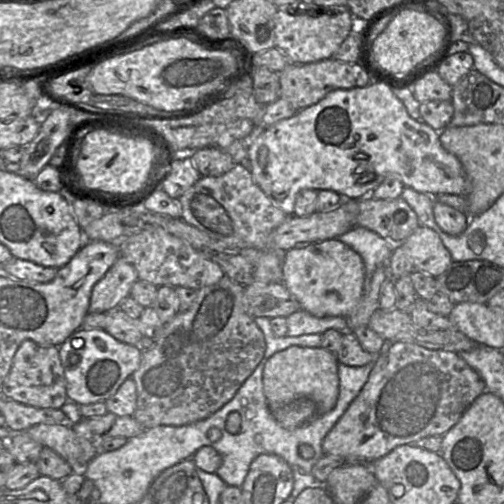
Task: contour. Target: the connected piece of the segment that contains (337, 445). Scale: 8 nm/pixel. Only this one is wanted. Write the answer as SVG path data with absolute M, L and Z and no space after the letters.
M411 342L387 343L386 348L375 355L365 385L325 436L322 443L324 455L336 455L347 460L375 461L397 446L414 444L427 436L443 436L484 391L484 380L458 352L429 349Z

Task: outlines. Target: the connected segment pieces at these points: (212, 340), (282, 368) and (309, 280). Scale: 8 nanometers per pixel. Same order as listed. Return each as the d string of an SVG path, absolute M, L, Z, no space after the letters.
M224 275L215 284L205 286L197 290L196 298L186 311L178 312L172 320L164 323L161 335L156 339L153 348L142 351L139 368L133 373L132 379L136 384L137 404L133 417L145 428L151 429L155 426L183 426L208 418L217 410L229 402L245 380L253 373L265 352L265 339L262 331L256 325L252 316L245 311L243 304L244 286L231 280Z
M290 346L276 352L266 362L263 371L264 394L270 410L299 398L309 398L316 404L317 415L332 410L339 394L338 359L323 347Z
M337 238L322 242L296 246L283 254L282 282L299 302L301 309L316 317L342 316L347 317L359 303L365 280L365 265L361 256Z

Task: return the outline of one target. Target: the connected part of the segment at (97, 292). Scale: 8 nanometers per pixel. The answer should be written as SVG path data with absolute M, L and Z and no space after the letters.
M118 257L106 274L94 285L88 313L105 313L118 308L122 299L128 297L132 285L138 280L133 265Z

